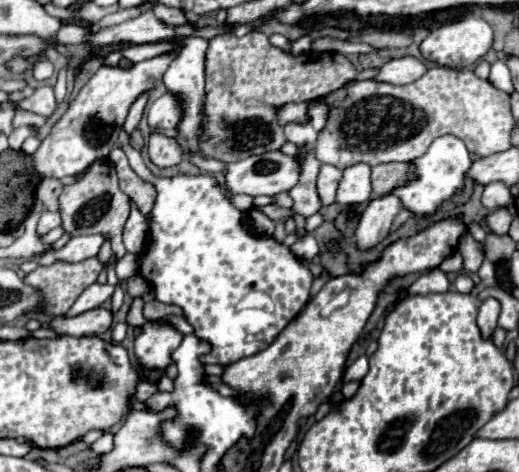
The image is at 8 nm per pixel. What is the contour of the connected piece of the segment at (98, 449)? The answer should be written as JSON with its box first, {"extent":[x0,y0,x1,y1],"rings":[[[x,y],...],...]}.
{"extent":[92,432,112,454],"rings":[[[104,432],[102,438],[92,444],[92,450],[96,454],[104,454],[104,452],[108,452],[108,448],[112,448],[112,434],[110,432]]]}

